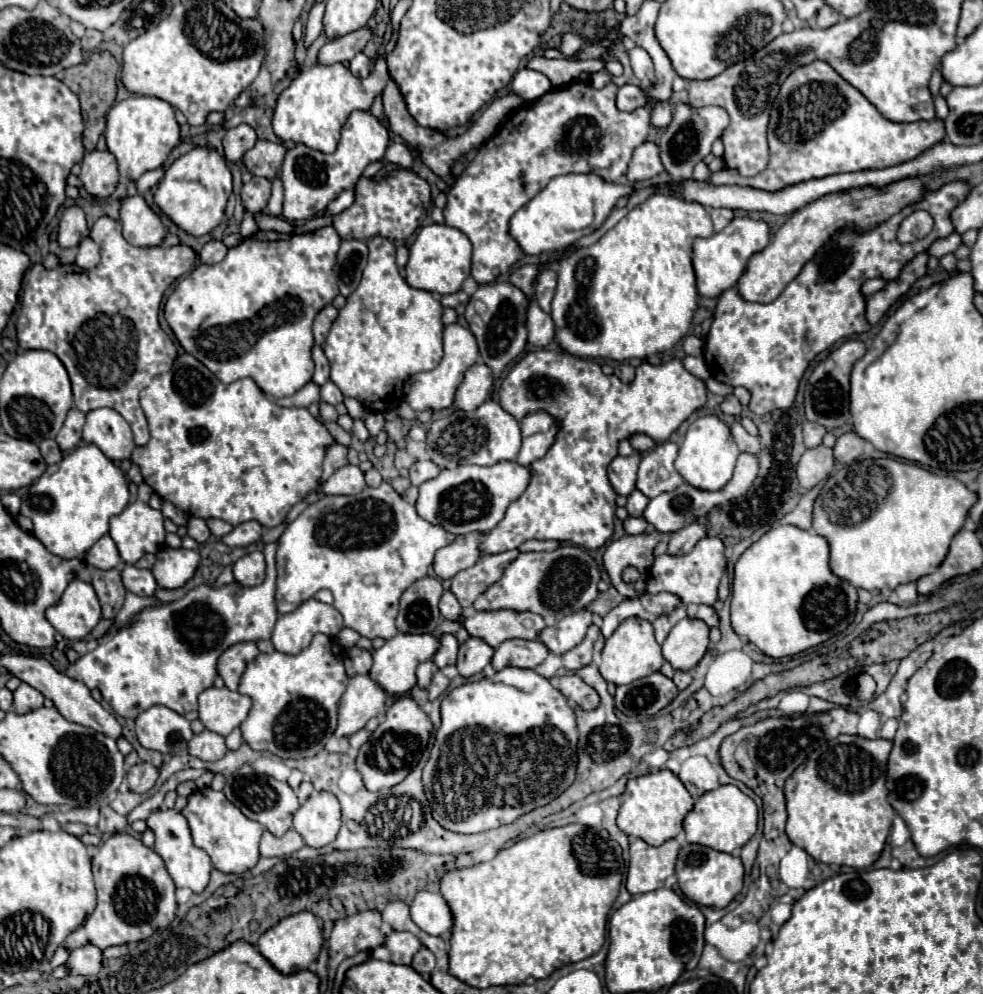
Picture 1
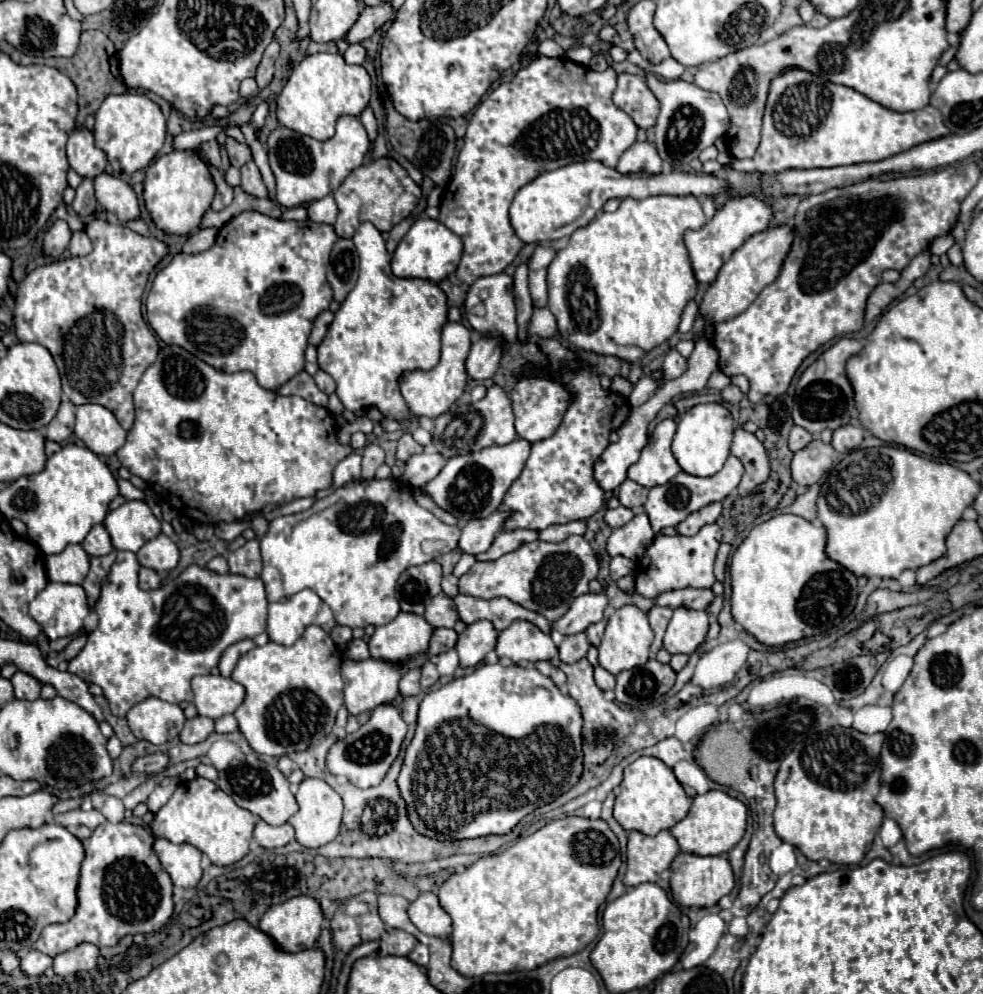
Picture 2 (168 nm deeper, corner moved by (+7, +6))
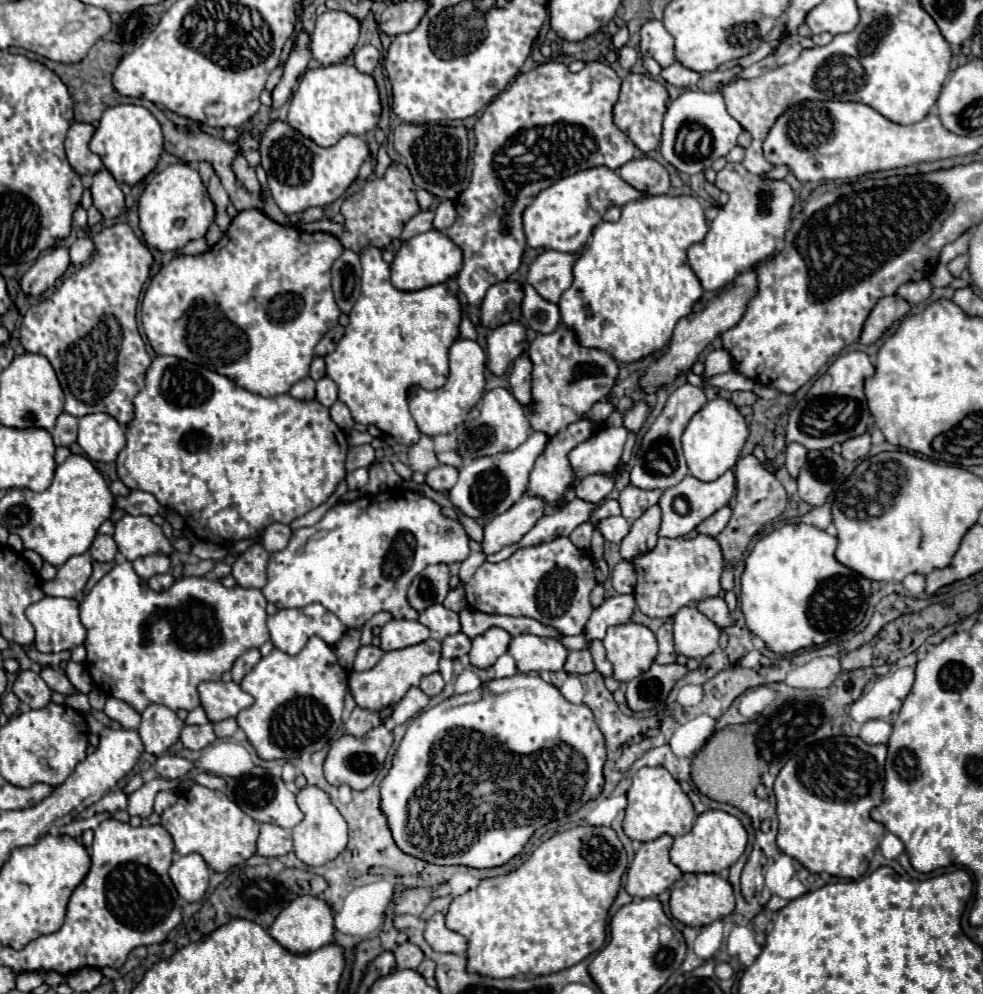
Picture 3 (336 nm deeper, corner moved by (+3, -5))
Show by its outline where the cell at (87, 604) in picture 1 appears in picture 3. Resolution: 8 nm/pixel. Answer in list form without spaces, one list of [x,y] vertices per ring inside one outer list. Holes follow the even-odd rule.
[[[43,597],[27,607],[27,619],[35,627],[35,649],[41,653],[71,651],[83,645],[85,627],[79,619],[79,603],[63,597]]]

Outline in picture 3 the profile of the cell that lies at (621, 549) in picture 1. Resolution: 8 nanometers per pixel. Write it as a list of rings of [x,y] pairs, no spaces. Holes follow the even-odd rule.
[[[651,505],[639,519],[633,521],[629,533],[621,541],[623,559],[631,561],[633,555],[649,551],[649,537],[651,537],[651,549],[653,549],[655,543],[657,543],[657,537],[659,537],[657,535],[659,533],[659,525],[661,525],[661,507],[659,505]]]

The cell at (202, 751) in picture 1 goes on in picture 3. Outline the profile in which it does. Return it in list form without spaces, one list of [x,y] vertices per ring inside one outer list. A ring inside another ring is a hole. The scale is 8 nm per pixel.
[[[207,723],[207,725],[185,725],[181,731],[181,741],[191,751],[199,751],[199,749],[211,745],[215,739],[217,737],[215,737],[211,723]]]

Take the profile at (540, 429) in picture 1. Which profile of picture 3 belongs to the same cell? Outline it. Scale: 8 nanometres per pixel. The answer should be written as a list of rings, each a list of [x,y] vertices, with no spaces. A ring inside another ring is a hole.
[[[559,325],[553,333],[541,335],[527,347],[533,363],[533,413],[529,417],[535,431],[545,431],[549,437],[563,431],[567,425],[579,421],[597,401],[605,399],[619,375],[617,361],[601,349],[581,347],[573,329]]]

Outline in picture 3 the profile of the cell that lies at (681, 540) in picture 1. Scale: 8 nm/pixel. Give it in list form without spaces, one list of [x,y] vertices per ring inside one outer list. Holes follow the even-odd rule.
[[[725,505],[725,507],[721,507],[719,511],[715,511],[709,519],[705,519],[705,521],[697,527],[697,531],[703,533],[703,535],[715,537],[715,535],[719,535],[719,533],[725,529],[725,525],[729,523],[729,519],[731,519],[731,507]]]

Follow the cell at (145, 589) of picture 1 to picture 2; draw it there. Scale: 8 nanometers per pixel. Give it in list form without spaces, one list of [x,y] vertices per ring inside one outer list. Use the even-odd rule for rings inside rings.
[[[141,568],[139,570],[139,588],[141,590],[159,588],[159,582],[161,582],[161,576],[157,572],[153,572],[151,568]]]

